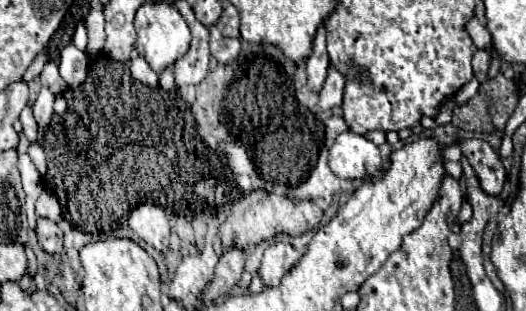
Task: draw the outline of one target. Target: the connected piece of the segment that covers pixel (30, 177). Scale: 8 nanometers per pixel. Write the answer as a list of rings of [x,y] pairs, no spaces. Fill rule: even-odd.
[[[26,153],[18,157],[18,169],[20,169],[20,177],[22,177],[22,189],[26,193],[26,216],[28,225],[30,225],[30,229],[34,229],[36,227],[36,199],[44,191],[44,185],[40,181],[40,175],[38,175],[34,163],[30,161],[30,157]]]

